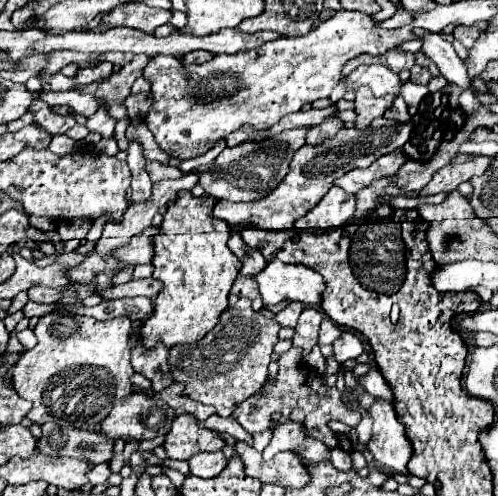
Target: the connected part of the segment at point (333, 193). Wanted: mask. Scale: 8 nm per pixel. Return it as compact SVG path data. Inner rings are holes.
M332 186L332 190L310 210L304 218L296 222L298 230L328 230L328 228L338 228L346 224L354 216L354 204L356 198L348 192L344 192L338 186Z

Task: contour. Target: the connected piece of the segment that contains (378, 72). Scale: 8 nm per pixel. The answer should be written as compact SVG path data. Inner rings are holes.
M372 64L372 66L358 66L346 80L348 90L356 90L358 86L368 86L374 96L384 96L384 94L398 94L400 92L400 76L392 70L388 70L382 64Z

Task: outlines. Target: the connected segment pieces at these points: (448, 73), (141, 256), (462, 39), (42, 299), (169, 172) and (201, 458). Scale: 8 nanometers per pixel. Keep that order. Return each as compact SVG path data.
M418 30L416 34L422 42L424 42L424 48L422 52L436 62L440 74L450 82L450 84L456 84L458 88L462 90L468 90L472 88L472 78L468 76L468 68L466 64L458 58L458 54L454 52L452 44L446 42L440 34L422 34Z
M150 226L146 232L130 238L130 242L118 250L112 252L112 256L118 260L118 268L124 270L126 266L138 266L138 264L148 264L154 250L150 246L150 236L154 236L160 228Z
M459 25L454 28L454 38L458 40L465 48L471 49L475 41L481 34L479 26L468 27Z
M34 286L28 290L29 300L44 304L60 302L62 294L62 288Z
M146 162L146 172L150 174L152 182L160 182L162 178L180 178L182 172L172 166L162 166L160 162Z
M210 452L210 454L196 454L190 458L190 474L198 478L214 478L226 468L226 458L222 452Z

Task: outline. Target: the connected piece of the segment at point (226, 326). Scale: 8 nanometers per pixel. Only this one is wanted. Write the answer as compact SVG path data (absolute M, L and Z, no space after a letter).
M240 298L232 308L226 308L218 320L218 324L198 342L194 344L178 344L168 350L168 368L174 382L184 384L182 396L198 400L202 404L210 404L216 408L218 416L230 416L238 402L244 402L252 394L256 394L268 378L268 364L272 356L272 348L278 342L278 322L264 318L260 312L250 308L248 298Z

